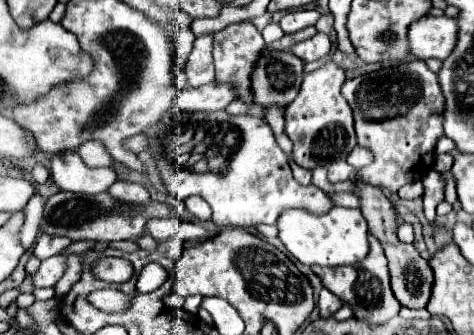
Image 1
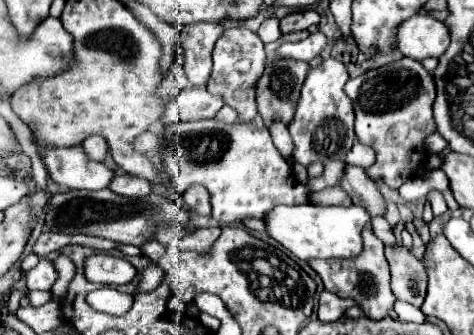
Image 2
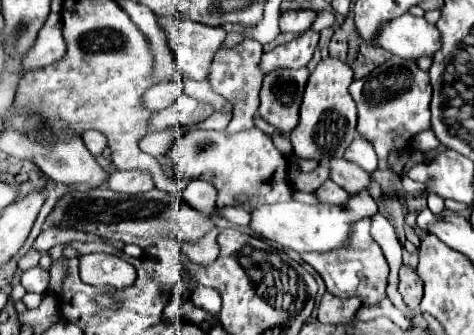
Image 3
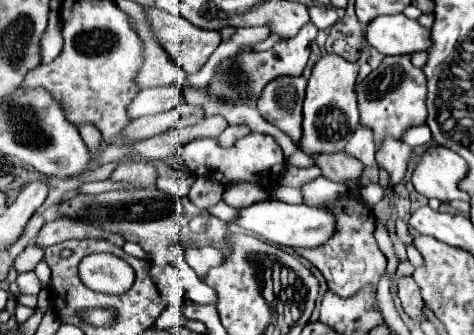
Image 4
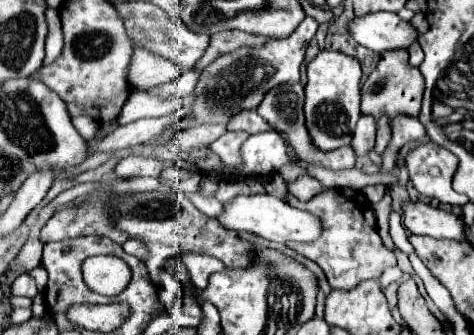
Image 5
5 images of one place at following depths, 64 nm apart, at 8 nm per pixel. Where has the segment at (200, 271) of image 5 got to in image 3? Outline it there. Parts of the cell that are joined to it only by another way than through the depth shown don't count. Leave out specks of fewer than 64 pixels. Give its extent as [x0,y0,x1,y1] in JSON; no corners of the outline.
[182,228,220,266]

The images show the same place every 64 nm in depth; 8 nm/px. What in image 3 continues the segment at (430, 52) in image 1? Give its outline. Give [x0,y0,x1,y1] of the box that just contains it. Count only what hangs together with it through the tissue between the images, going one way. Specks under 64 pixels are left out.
[376,14,440,60]

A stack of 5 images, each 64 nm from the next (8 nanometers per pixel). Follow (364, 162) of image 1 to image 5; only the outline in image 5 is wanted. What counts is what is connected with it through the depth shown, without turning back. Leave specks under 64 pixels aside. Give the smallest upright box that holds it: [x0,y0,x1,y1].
[352,114,376,156]

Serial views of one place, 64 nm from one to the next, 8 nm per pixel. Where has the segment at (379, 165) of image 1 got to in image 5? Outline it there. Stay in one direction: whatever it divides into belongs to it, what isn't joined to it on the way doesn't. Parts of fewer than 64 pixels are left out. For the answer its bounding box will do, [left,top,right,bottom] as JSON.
[362,48,424,120]

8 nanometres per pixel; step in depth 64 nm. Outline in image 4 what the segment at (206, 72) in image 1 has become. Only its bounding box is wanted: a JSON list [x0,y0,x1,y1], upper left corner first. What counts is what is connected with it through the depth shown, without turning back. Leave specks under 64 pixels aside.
[144,8,220,74]

